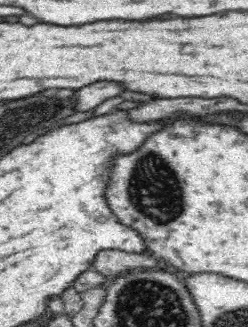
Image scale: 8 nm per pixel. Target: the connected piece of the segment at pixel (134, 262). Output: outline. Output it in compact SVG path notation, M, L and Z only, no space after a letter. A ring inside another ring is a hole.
M99 250L95 260L95 270L103 275L120 275L121 272L126 273L127 270L133 271L137 269L150 269L155 267L153 258L141 255L141 253L130 253L122 250Z

